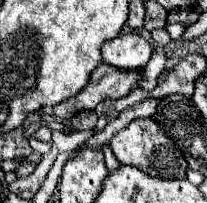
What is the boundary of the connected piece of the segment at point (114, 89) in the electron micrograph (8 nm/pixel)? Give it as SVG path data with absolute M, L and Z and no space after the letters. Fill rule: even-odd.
M99 63L97 71L93 71L93 79L83 87L73 99L67 99L53 109L43 109L43 113L51 113L63 121L73 117L73 111L95 109L97 103L105 99L121 99L127 97L133 89L139 87L143 79L143 69L137 71L121 71L117 67L109 67L107 63Z

